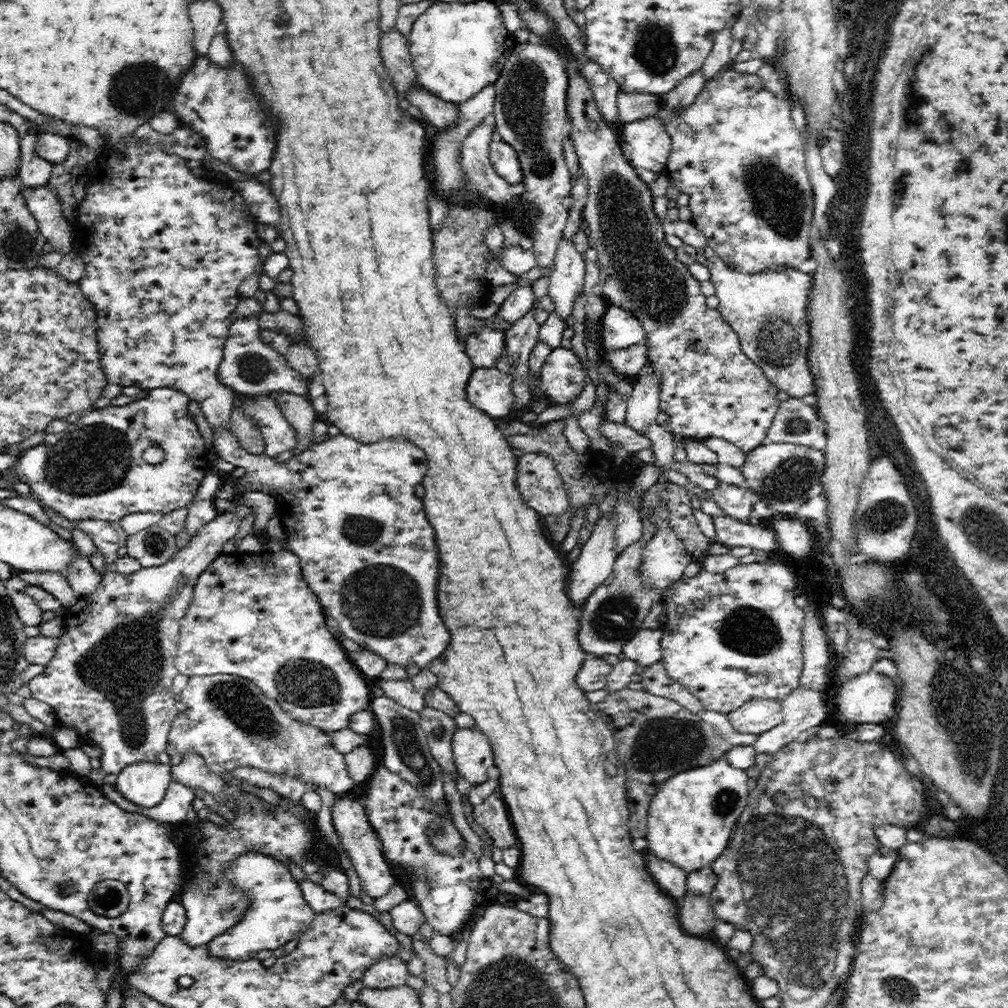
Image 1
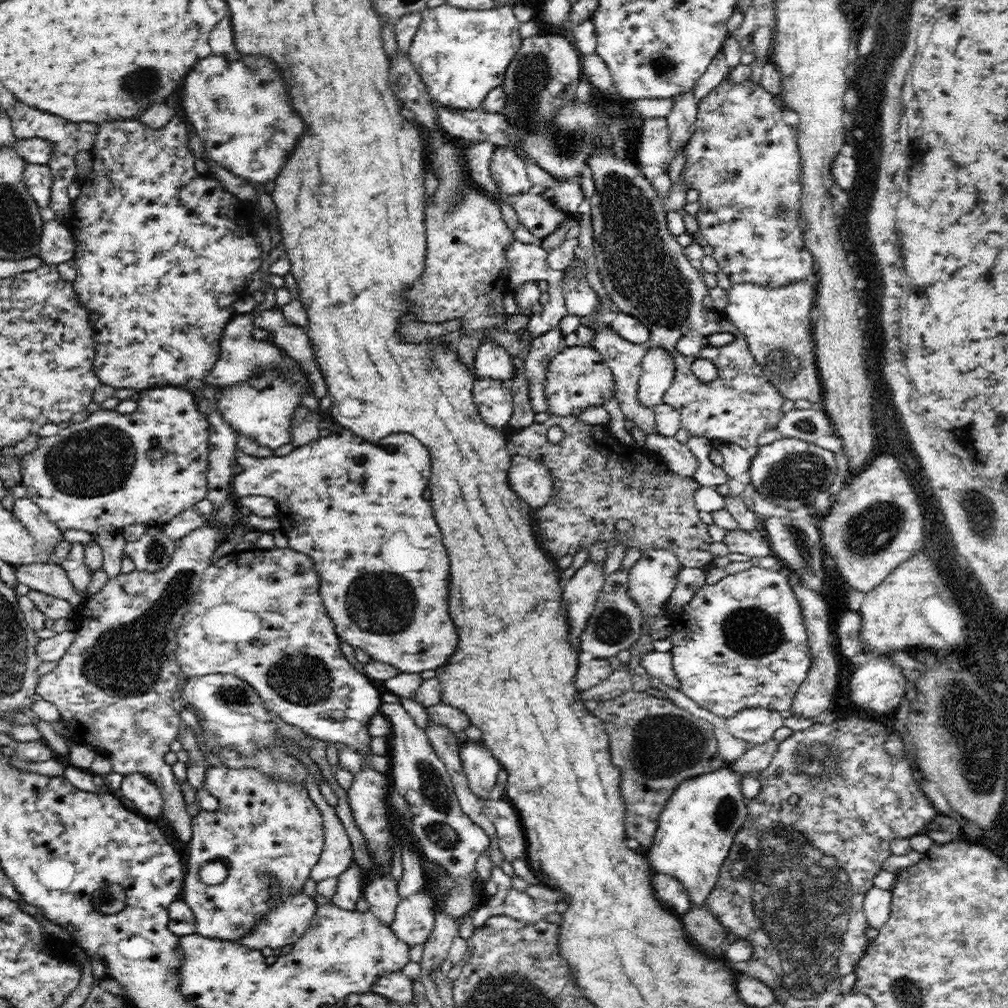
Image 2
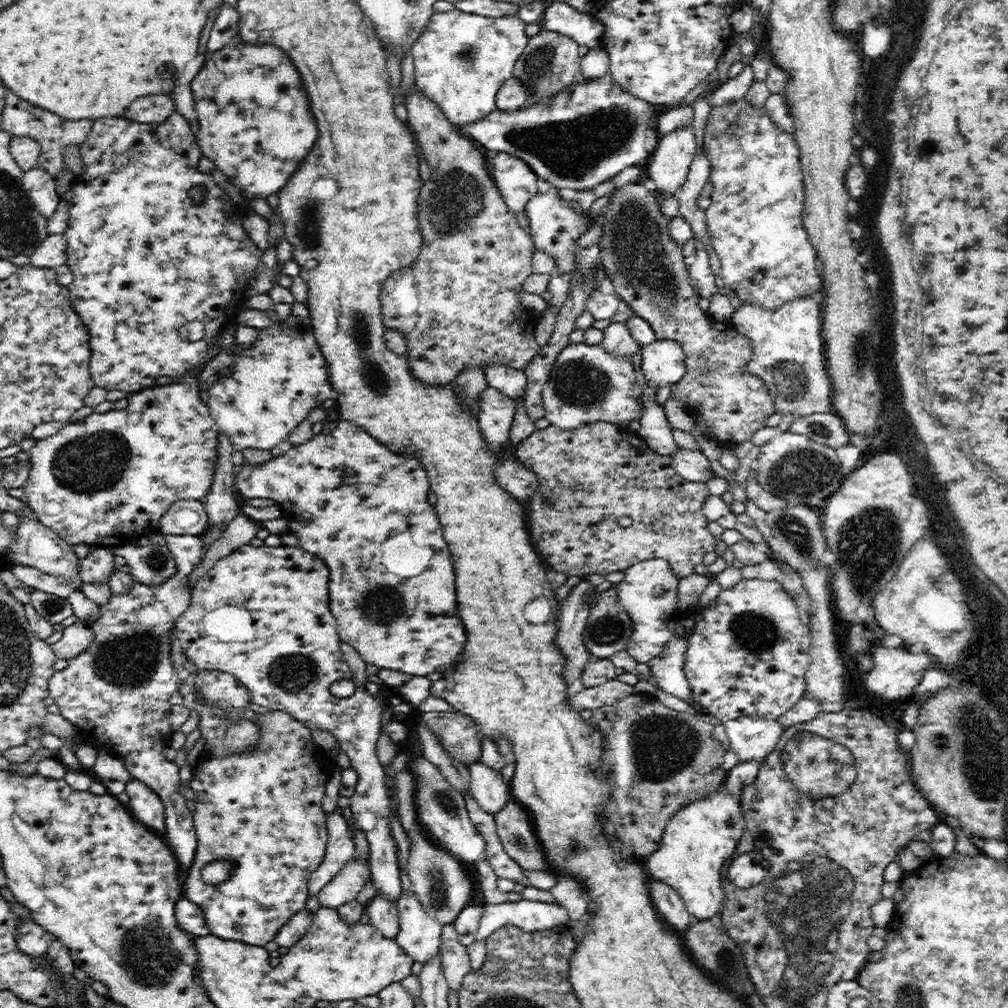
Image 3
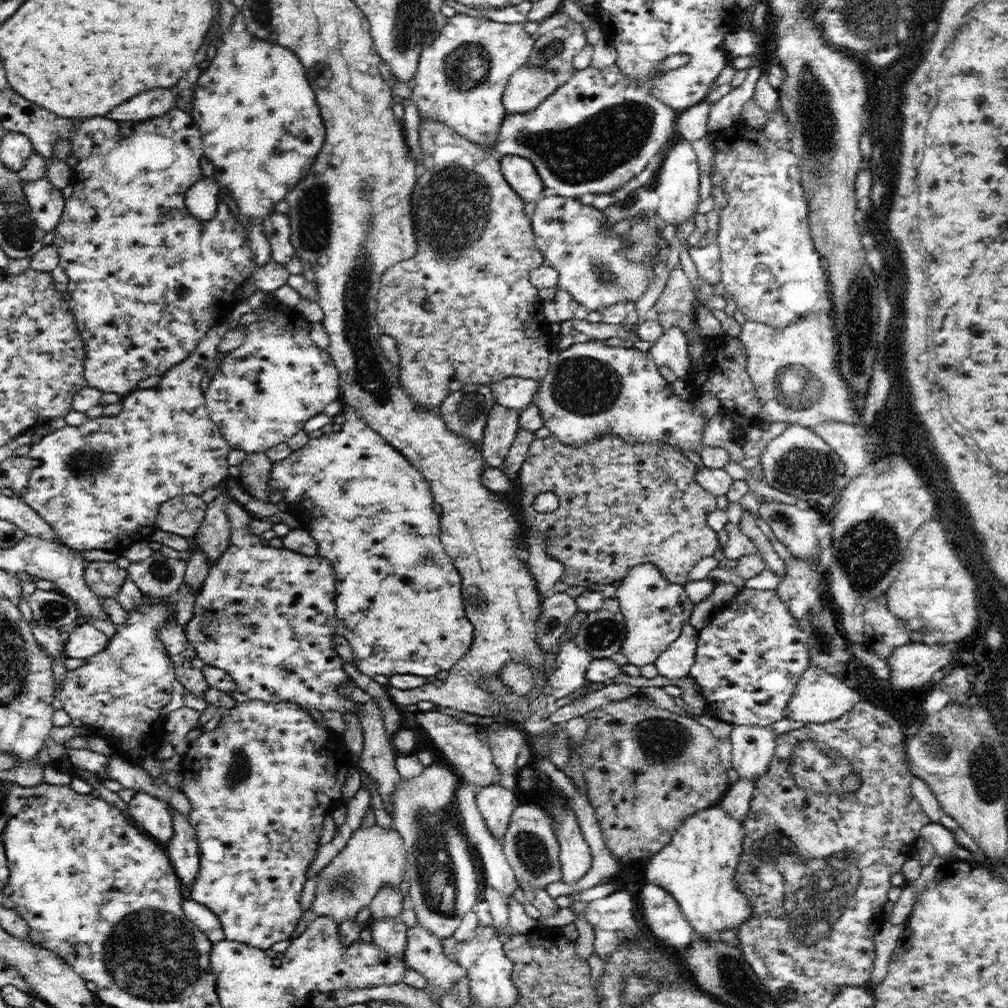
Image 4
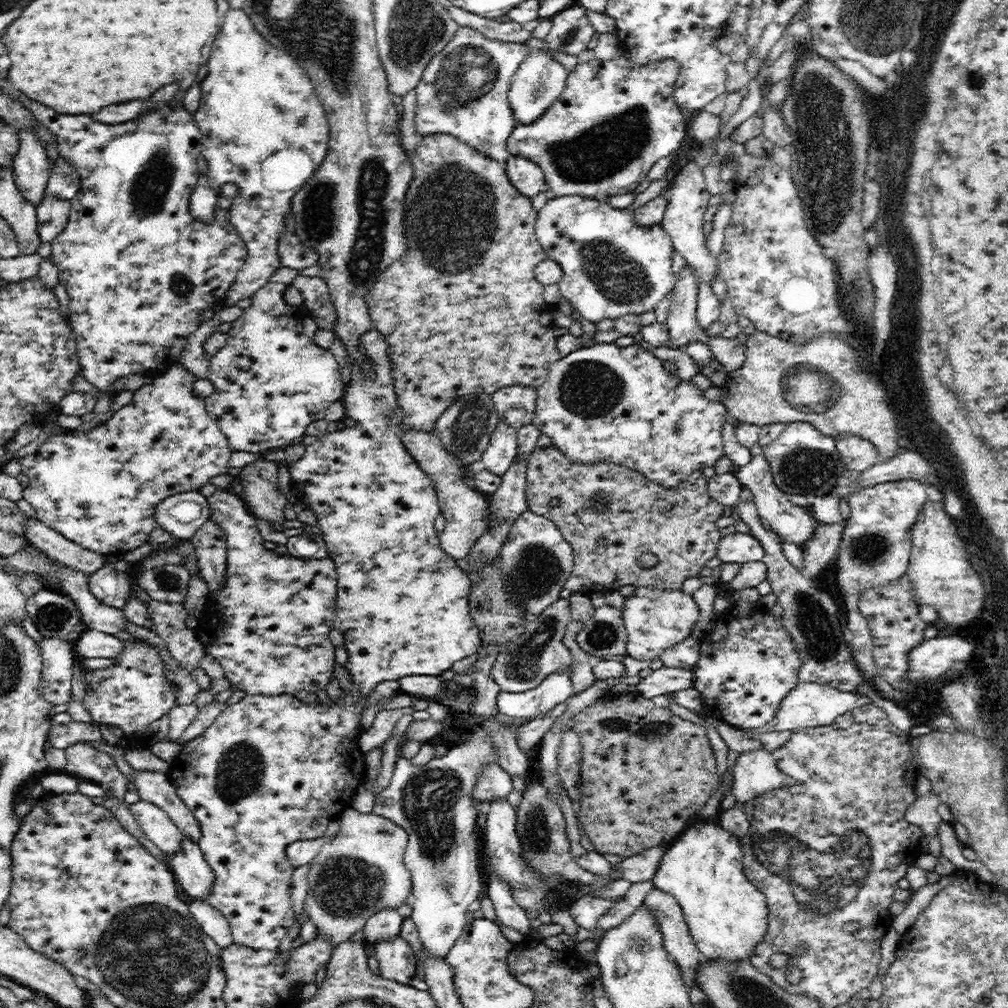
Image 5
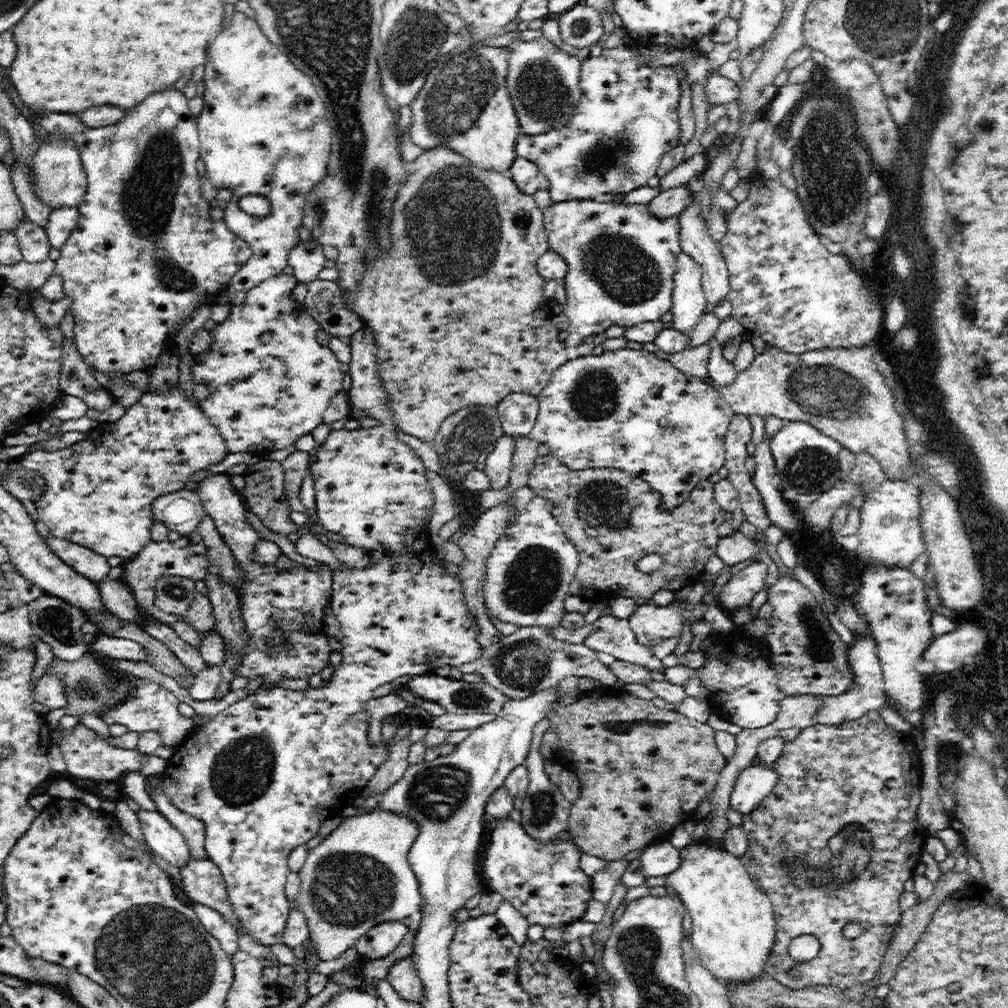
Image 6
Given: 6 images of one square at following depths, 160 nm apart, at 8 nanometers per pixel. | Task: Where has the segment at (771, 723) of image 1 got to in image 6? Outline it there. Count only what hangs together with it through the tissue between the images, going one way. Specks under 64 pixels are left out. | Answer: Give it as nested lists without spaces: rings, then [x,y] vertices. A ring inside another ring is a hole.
[[[750,765],[738,777],[731,794],[731,807],[745,817],[760,806],[760,803],[776,784],[776,774],[764,765]]]

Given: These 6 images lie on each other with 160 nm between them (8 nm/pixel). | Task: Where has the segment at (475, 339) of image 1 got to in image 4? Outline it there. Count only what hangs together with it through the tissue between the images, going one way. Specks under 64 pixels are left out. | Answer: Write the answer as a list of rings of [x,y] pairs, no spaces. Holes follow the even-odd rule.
[[[510,377],[492,385],[497,406],[516,412],[519,416],[532,406],[540,383],[534,379]]]

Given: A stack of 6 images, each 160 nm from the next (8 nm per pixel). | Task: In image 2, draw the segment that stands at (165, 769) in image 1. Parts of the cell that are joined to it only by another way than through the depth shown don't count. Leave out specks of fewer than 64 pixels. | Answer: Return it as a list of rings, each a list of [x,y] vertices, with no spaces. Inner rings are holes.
[[[140,773],[125,775],[119,795],[132,800],[137,814],[146,820],[155,820],[163,814],[162,793],[154,783]]]

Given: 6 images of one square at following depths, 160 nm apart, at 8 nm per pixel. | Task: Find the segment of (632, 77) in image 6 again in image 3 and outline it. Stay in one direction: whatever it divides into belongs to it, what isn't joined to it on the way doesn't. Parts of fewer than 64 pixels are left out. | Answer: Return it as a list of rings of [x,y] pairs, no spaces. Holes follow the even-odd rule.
[[[611,70],[596,79],[581,78],[572,82],[564,90],[552,92],[542,100],[535,100],[530,105],[517,111],[500,109],[487,118],[463,130],[482,145],[490,155],[508,153],[526,161],[542,180],[558,190],[572,188],[578,192],[592,190],[606,180],[612,180],[630,166],[645,165],[651,153],[651,144],[646,138],[650,128],[656,129],[664,108],[652,104],[643,98],[634,96],[620,86]]]

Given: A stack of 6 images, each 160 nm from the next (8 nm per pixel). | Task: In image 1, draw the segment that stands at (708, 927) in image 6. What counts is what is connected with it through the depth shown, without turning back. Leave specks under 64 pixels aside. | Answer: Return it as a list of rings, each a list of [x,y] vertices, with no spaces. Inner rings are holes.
[[[723,756],[710,766],[687,770],[665,782],[664,788],[654,797],[649,808],[646,840],[648,848],[645,853],[652,854],[660,861],[676,866],[689,875],[706,864],[713,865],[728,846],[738,818],[747,805],[749,791],[746,787],[747,776],[744,770],[735,769]]]

